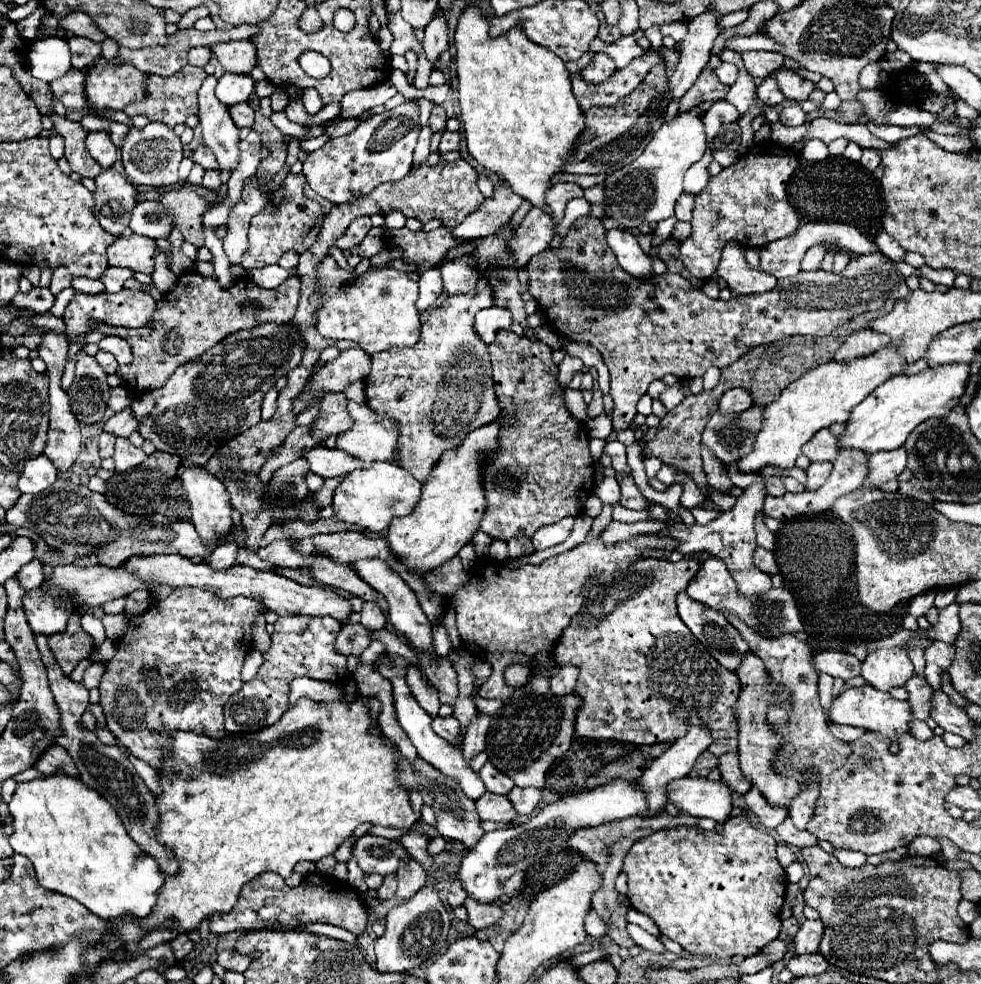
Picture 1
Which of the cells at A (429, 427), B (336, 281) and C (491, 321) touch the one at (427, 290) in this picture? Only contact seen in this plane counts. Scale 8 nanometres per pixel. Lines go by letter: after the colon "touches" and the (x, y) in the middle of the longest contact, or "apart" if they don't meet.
A: touches (430, 309)
B: touches (416, 301)
C: apart

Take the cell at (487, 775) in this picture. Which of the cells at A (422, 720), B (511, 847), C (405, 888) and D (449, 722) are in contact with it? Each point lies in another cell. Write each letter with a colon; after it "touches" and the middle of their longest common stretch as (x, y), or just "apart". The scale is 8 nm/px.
A: touches (482, 781)
B: apart
C: apart
D: apart

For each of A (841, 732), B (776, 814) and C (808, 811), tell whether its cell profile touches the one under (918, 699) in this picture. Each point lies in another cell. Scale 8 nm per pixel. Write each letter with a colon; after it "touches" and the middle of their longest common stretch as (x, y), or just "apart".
A: apart
B: apart
C: apart

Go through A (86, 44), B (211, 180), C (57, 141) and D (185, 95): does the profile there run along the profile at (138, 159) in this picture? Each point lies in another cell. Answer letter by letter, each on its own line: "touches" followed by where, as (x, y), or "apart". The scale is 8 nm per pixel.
A: apart
B: apart
C: apart
D: touches (162, 122)

